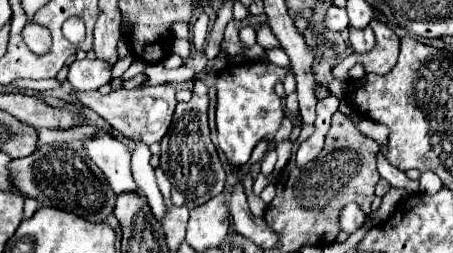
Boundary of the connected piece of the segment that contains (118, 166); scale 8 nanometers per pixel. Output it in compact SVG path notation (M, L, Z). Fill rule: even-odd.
M101 135L93 141L83 143L89 157L101 167L109 185L117 195L121 193L139 193L131 177L131 151L119 139L111 135Z

